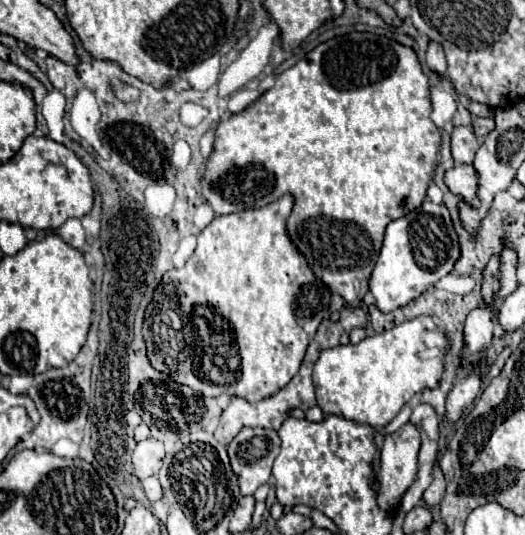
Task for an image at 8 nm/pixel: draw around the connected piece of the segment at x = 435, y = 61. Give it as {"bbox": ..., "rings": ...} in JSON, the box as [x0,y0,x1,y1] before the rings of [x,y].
{"bbox":[427,43,447,77],"rings":[[[429,43],[427,49],[427,67],[431,71],[435,71],[439,77],[445,77],[447,61],[445,61],[445,53],[443,53],[439,43]]]}

